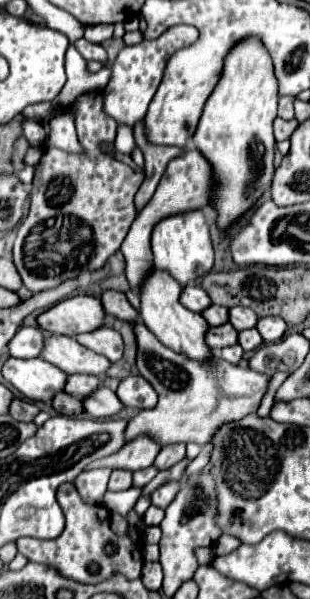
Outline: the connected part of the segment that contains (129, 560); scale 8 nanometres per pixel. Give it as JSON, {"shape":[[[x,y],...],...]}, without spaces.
{"shape":[[[64,483],[58,489],[56,499],[66,517],[66,527],[64,527],[62,535],[58,535],[56,539],[48,539],[48,541],[22,537],[16,541],[18,553],[22,553],[28,561],[42,563],[42,565],[56,569],[66,579],[74,579],[74,581],[82,581],[82,583],[100,583],[104,579],[110,579],[110,575],[114,575],[114,573],[122,573],[126,579],[140,577],[142,565],[144,565],[142,551],[138,545],[134,545],[128,539],[128,535],[118,537],[112,533],[112,529],[106,521],[108,511],[104,505],[86,505],[80,499],[76,487],[72,483]]]}

